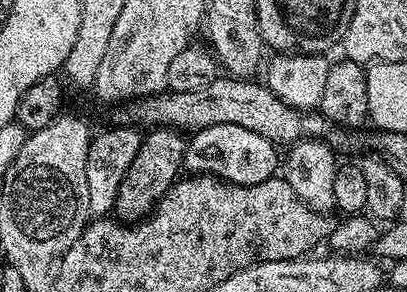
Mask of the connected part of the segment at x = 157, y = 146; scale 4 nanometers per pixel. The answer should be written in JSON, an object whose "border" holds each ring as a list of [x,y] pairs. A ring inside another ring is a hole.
{"border":[[[153,128],[141,139],[138,154],[134,154],[134,162],[130,162],[130,170],[126,170],[122,186],[118,186],[114,212],[121,221],[143,220],[154,211],[157,200],[168,193],[181,175],[187,145],[185,133],[175,128]]]}

